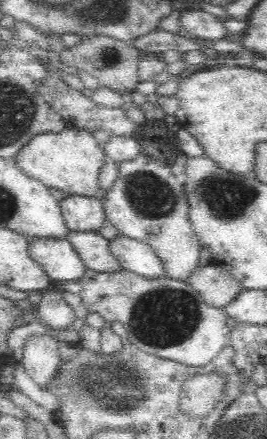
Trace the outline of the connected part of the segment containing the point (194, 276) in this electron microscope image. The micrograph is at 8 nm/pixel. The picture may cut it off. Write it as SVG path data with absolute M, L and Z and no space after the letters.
M214 262L193 271L188 282L201 294L205 303L216 309L224 309L243 290L226 267Z

